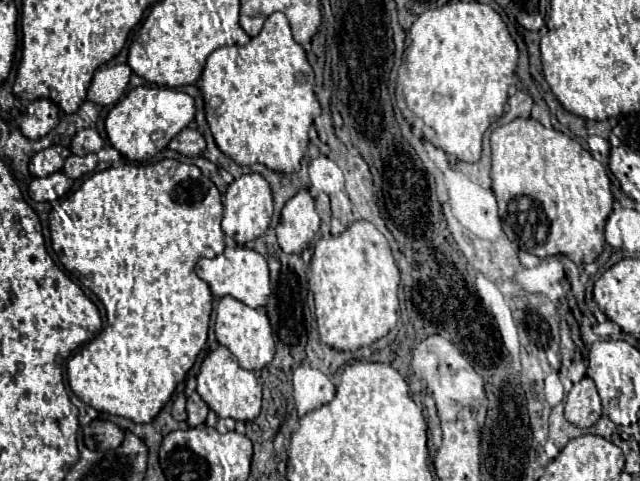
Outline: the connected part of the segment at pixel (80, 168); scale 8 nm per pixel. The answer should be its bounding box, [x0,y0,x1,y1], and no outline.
[63,154,97,178]

